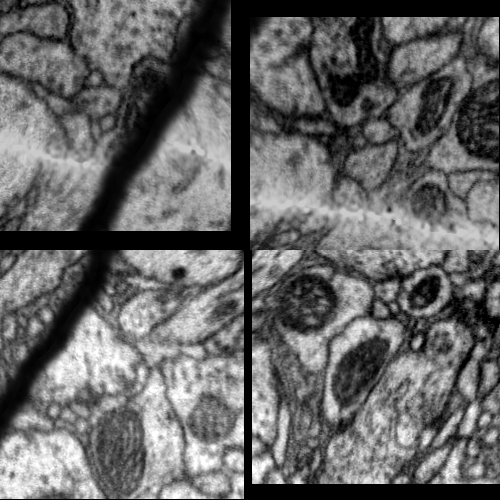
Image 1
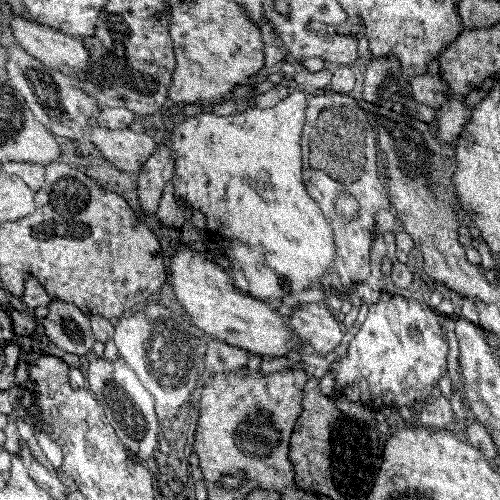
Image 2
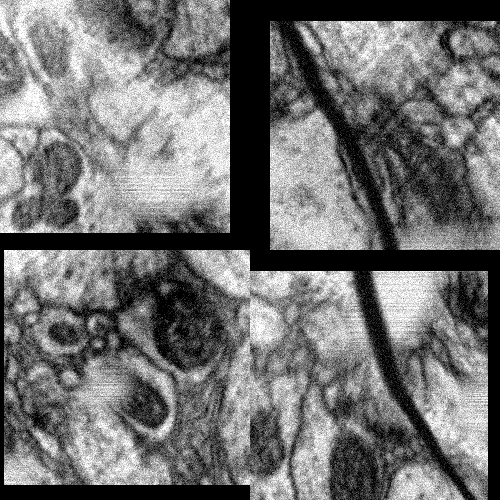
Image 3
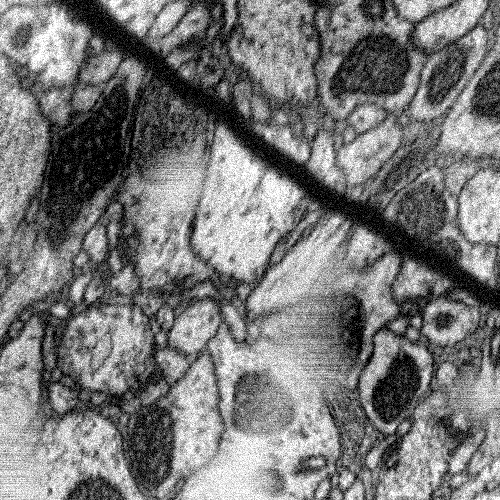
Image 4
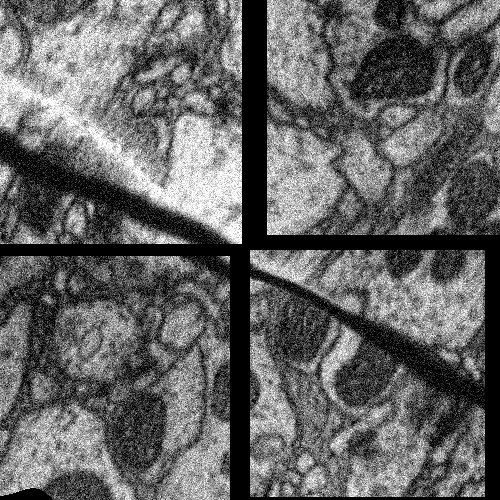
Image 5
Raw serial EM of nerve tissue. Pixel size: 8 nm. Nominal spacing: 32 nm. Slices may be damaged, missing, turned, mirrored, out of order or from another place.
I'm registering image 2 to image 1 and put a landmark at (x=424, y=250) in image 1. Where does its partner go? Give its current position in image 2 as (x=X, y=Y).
(x=64, y=281)

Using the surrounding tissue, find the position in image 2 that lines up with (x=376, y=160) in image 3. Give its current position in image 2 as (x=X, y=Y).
(x=368, y=138)

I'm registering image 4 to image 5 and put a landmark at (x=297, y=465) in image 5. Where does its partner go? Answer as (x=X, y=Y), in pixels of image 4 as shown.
(x=339, y=483)

